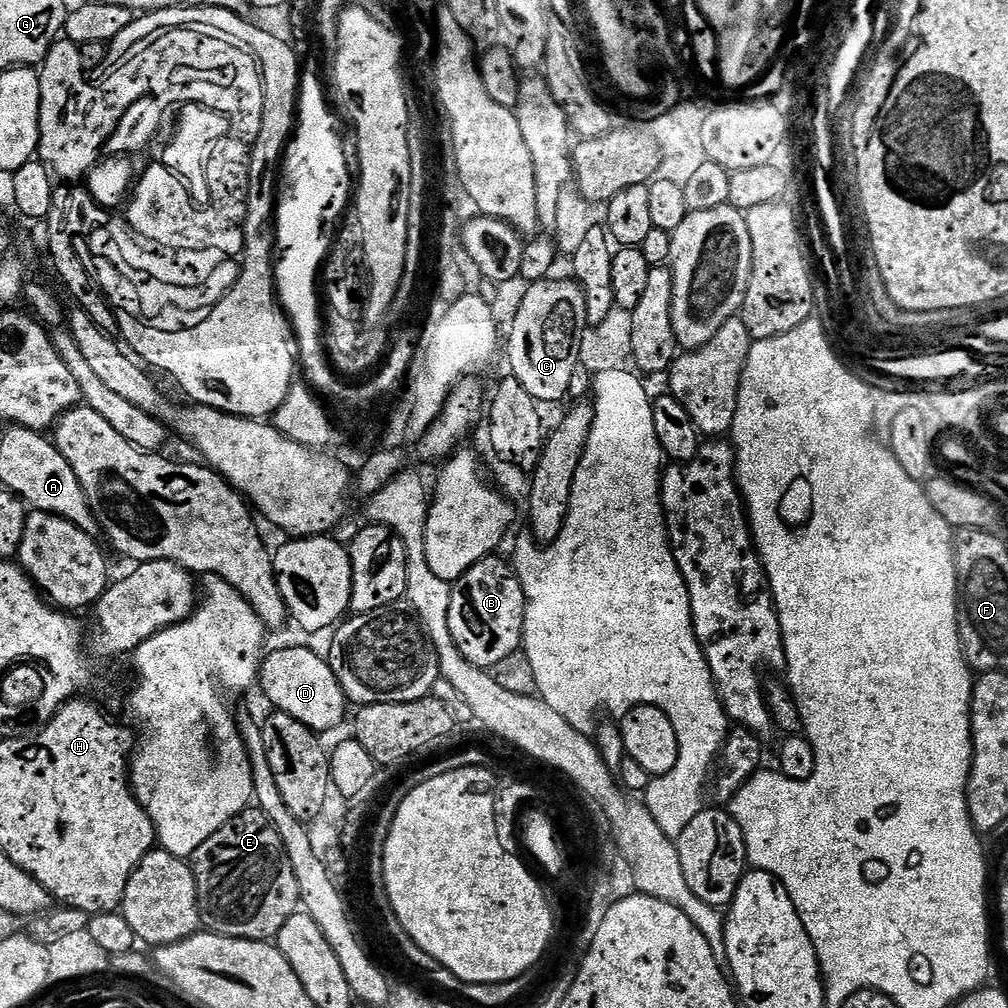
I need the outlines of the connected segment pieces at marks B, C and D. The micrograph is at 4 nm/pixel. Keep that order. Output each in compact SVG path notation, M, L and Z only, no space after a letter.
M489 554L479 560L466 574L462 574L452 584L452 597L448 611L450 634L458 646L458 650L476 668L491 670L506 654L521 651L524 639L524 595L515 571L507 559L499 560L499 555Z
M549 278L537 284L527 285L524 297L516 308L516 317L512 320L512 329L508 332L508 364L510 375L526 388L537 402L552 404L555 400L568 396L570 378L578 366L581 331L585 327L590 305L584 296L584 290L575 279L556 280Z
M280 648L263 657L258 673L258 688L264 691L264 696L273 705L275 711L284 712L290 718L302 722L307 728L317 734L336 728L344 720L344 704L346 697L340 683L334 678L334 670L328 665L327 659L308 648Z

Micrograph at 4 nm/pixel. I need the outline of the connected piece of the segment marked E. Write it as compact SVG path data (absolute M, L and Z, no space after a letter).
M249 806L240 812L218 834L210 834L202 846L190 857L194 886L198 898L198 914L201 925L219 936L233 936L239 940L271 941L286 926L286 922L301 907L298 894L298 880L290 858L283 848L282 838L267 820L266 814L256 806Z

